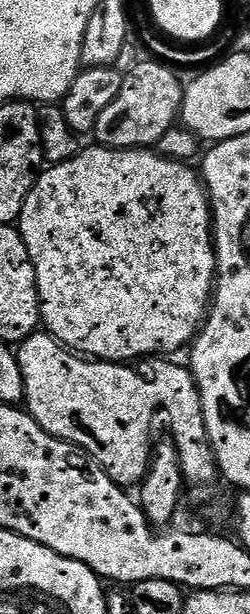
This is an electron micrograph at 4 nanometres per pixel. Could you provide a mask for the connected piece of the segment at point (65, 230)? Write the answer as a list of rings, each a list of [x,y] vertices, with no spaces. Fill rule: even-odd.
[[[83,148],[72,159],[59,165],[50,165],[47,173],[45,170],[30,188],[30,194],[26,196],[22,213],[16,222],[16,228],[22,234],[36,271],[38,302],[42,312],[41,324],[45,332],[55,337],[67,349],[95,361],[134,363],[155,355],[174,355],[177,349],[185,350],[198,336],[198,330],[206,320],[210,308],[218,271],[218,260],[214,254],[210,199],[206,196],[206,186],[203,185],[201,176],[195,170],[194,173],[190,170],[191,166],[187,162],[163,157],[153,148],[93,148]]]

